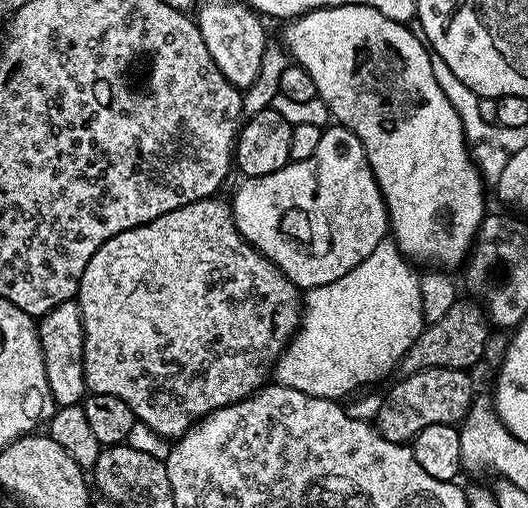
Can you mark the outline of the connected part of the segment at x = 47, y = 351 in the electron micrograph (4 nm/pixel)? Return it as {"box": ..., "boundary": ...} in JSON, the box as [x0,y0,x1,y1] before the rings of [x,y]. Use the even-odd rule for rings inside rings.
{"box":[38,299,89,407],"boundary":[[[75,299],[57,305],[51,311],[45,312],[38,320],[39,344],[45,361],[45,381],[49,381],[49,393],[59,407],[77,406],[82,404],[89,395],[85,381],[85,329],[81,321],[81,309]]]}

